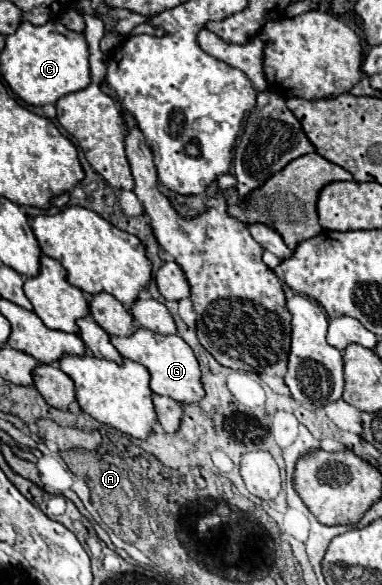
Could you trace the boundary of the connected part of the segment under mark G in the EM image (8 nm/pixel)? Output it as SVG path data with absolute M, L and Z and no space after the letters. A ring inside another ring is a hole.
M136 328L134 334L120 338L120 336L110 336L112 346L128 360L134 360L142 366L148 368L150 372L150 390L160 396L168 396L180 404L190 404L190 402L200 402L204 396L204 388L200 382L200 366L198 360L192 352L192 348L178 338L176 334L172 336L162 336L154 334L146 328Z

